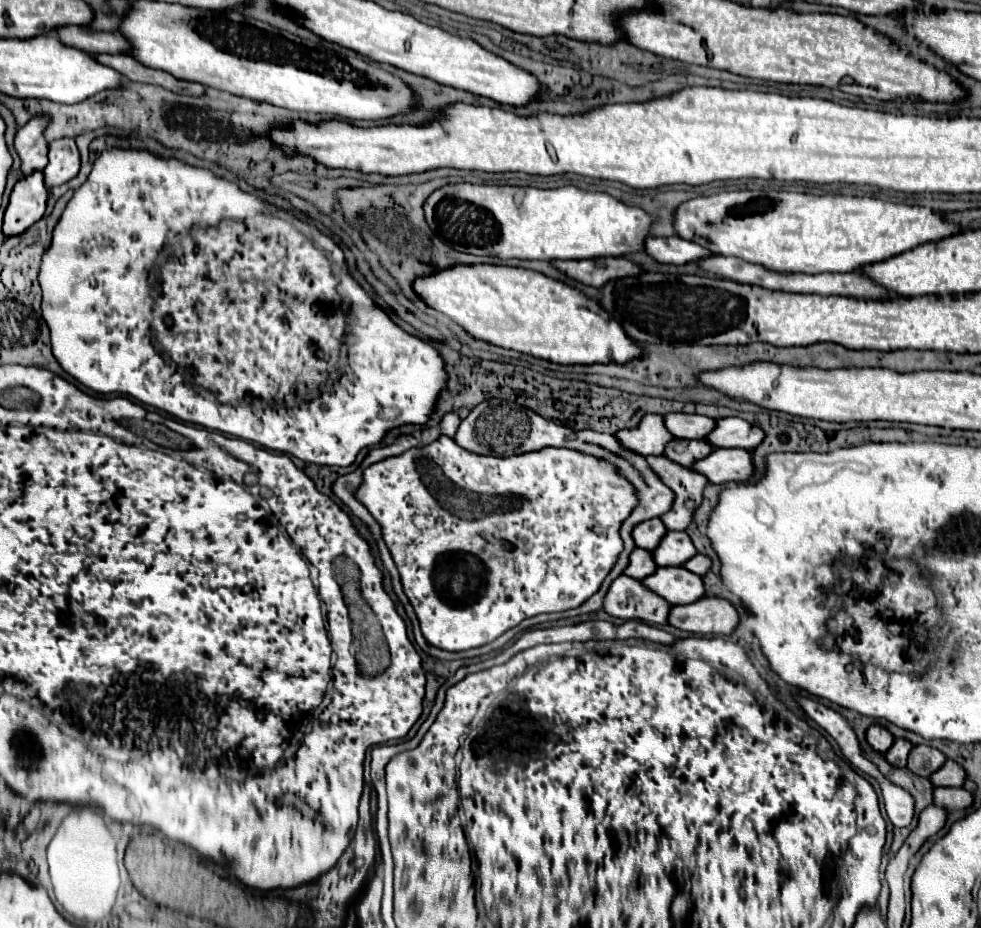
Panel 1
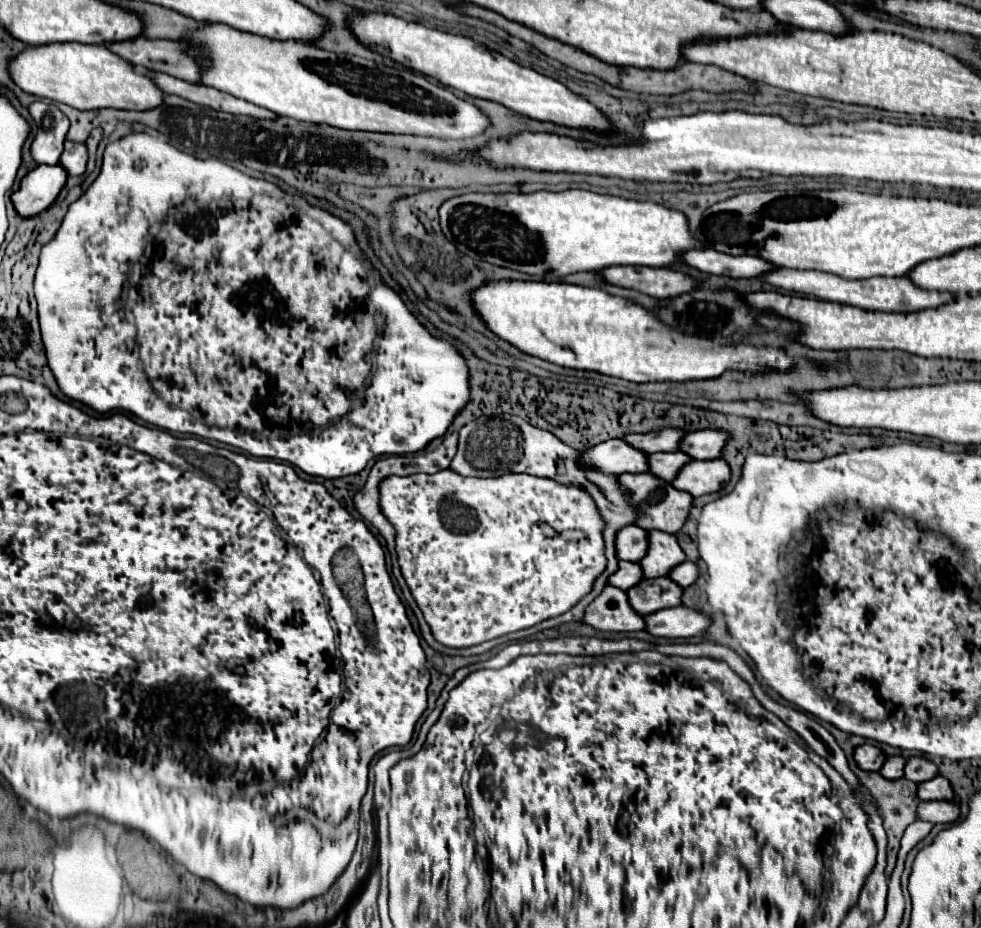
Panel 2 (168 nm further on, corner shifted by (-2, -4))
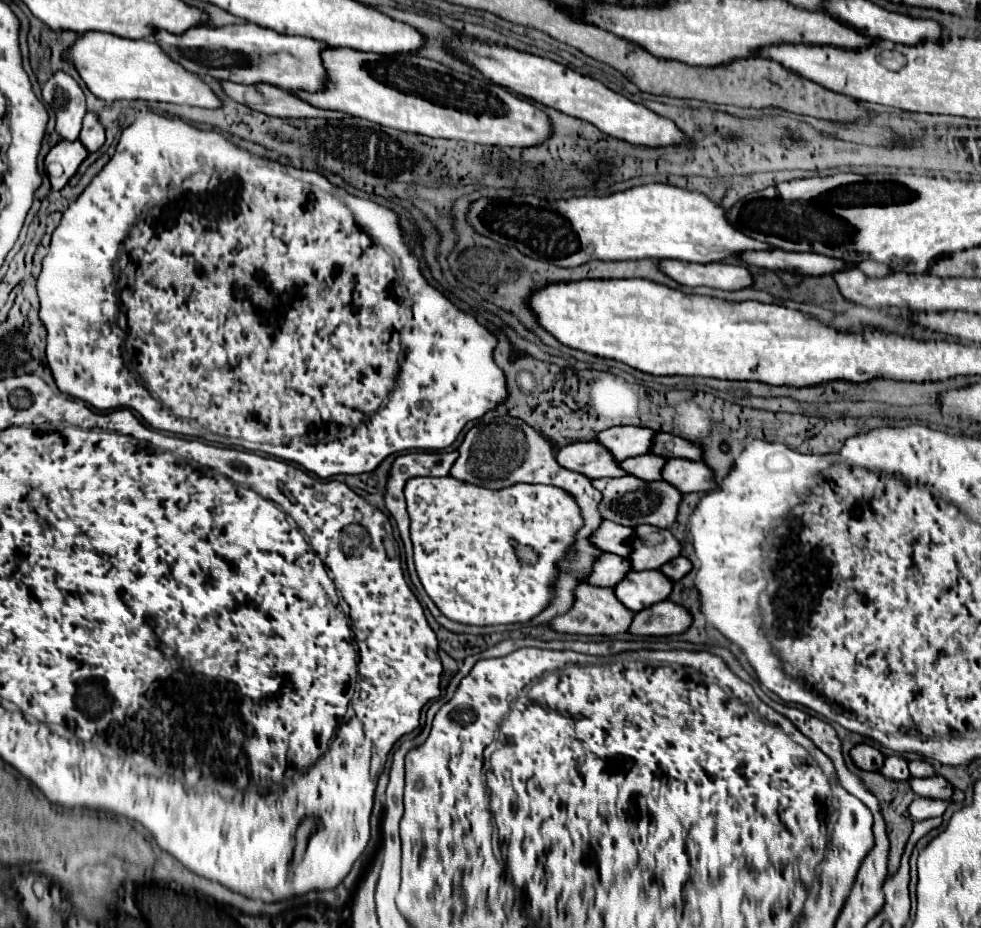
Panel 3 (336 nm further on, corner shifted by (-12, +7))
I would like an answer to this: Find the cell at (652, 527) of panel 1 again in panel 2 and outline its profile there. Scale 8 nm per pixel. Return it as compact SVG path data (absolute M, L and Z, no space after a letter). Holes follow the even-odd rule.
M624 526L616 534L616 546L618 560L640 562L640 558L646 554L646 530L640 530L638 526Z

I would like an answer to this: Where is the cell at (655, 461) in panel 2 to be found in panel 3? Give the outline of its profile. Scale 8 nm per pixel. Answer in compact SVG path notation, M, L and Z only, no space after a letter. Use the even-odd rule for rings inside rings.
M652 451L644 453L644 455L636 455L630 459L624 459L620 463L630 475L636 475L640 479L660 479L662 477L662 469L666 465L666 459L662 455L656 455Z

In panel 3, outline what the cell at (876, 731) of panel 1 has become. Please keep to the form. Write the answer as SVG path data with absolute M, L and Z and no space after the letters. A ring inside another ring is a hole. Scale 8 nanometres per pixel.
M866 743L856 745L856 747L850 751L850 757L854 759L854 763L856 763L860 769L866 769L866 771L880 771L882 765L884 765L884 755L882 755L876 747L866 745Z

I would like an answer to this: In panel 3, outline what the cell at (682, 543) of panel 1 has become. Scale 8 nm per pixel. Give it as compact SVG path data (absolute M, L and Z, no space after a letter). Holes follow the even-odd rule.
M654 525L636 527L634 551L628 557L634 571L660 569L664 563L676 559L682 551L680 541L668 531Z

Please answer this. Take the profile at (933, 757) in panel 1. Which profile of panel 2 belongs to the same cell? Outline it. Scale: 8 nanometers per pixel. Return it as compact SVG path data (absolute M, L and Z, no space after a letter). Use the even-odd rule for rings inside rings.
M914 756L914 758L910 758L910 760L906 762L904 776L906 776L908 780L920 784L920 782L932 780L932 778L936 776L936 766L934 766L930 760L926 760L926 758Z

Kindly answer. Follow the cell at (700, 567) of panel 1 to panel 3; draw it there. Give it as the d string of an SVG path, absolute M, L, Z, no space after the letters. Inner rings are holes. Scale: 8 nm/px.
M680 555L680 557L672 559L670 563L666 563L660 571L662 571L666 577L670 577L672 581L678 581L678 579L682 579L690 569L692 569L692 561L686 559L684 555Z

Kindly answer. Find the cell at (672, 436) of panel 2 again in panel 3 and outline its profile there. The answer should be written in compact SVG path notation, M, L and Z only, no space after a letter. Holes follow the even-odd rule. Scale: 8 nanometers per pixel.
M618 425L598 433L598 441L604 443L604 447L614 455L616 461L648 453L652 447L652 439L656 439L654 429L634 425Z

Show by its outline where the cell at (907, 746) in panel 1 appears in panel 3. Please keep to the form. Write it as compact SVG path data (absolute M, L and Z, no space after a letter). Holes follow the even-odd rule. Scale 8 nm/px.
M892 755L886 759L884 767L882 767L882 773L888 777L888 779L894 779L894 781L904 781L904 779L910 779L910 771L908 771L908 761L900 755Z

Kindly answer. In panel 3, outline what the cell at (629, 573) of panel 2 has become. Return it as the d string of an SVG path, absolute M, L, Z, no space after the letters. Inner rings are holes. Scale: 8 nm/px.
M604 553L596 561L592 575L586 581L592 585L600 585L600 587L616 587L616 583L620 583L630 571L632 571L632 565L626 557Z

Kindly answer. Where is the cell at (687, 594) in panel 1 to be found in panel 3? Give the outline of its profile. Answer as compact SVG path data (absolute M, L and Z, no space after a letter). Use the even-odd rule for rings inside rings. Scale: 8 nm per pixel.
M632 571L616 587L616 597L634 613L654 603L666 601L672 593L672 581L660 571Z

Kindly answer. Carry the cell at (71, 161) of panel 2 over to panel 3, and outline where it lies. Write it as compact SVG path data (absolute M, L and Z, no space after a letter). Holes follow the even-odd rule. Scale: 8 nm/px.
M86 113L84 123L82 123L82 131L80 131L80 141L84 143L88 153L94 153L102 147L104 143L104 127L98 123L96 115Z

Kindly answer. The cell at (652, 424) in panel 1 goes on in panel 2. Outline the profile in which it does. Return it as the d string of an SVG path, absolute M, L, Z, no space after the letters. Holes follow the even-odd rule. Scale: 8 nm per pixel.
M614 438L584 450L578 458L578 466L592 468L596 472L612 476L620 476L624 472L640 474L646 472L646 458L648 456L642 454L640 450L634 450L626 442Z

